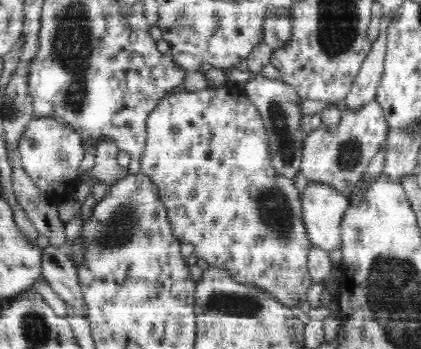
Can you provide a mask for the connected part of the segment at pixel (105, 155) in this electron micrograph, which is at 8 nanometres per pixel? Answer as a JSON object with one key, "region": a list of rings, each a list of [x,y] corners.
{"region":[[[103,137],[99,139],[96,147],[96,165],[90,173],[94,181],[102,181],[110,187],[115,181],[128,175],[128,167],[118,165],[117,155],[120,152],[112,138]]]}

